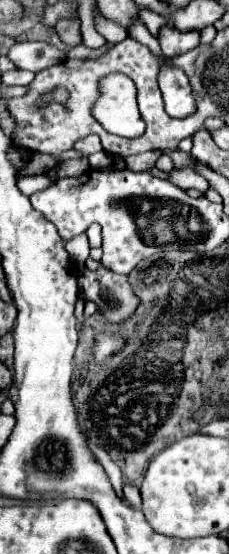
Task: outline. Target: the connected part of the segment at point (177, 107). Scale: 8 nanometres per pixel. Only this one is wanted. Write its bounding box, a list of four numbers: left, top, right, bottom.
[158,67,194,117]

